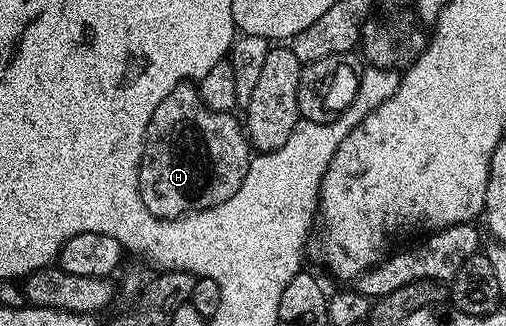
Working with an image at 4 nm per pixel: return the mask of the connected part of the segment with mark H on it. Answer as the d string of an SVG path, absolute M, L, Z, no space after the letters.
M178 84L173 90L167 90L163 98L158 99L156 104L156 112L150 114L148 120L148 128L144 131L144 141L142 143L142 163L136 172L136 185L140 188L140 196L142 197L142 208L147 210L151 218L183 218L186 214L192 214L195 210L207 210L216 204L224 204L224 200L228 200L235 192L242 187L244 180L248 176L248 168L252 157L252 147L250 139L246 136L243 123L234 119L233 113L225 114L224 112L216 112L212 108L208 108L202 103L202 97L198 94L197 85L194 84Z

